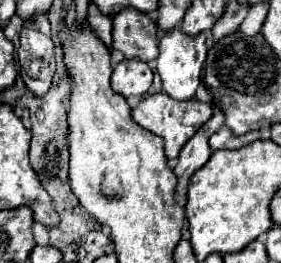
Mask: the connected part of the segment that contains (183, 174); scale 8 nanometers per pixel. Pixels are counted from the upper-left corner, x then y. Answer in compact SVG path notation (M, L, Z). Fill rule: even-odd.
M215 110L213 118L201 126L201 130L197 130L197 134L183 146L181 154L179 154L179 162L173 168L175 176L177 176L177 194L185 194L189 180L193 176L195 170L199 170L203 164L207 164L209 156L211 156L211 148L209 148L209 136L215 134L221 126L223 126L223 112Z

